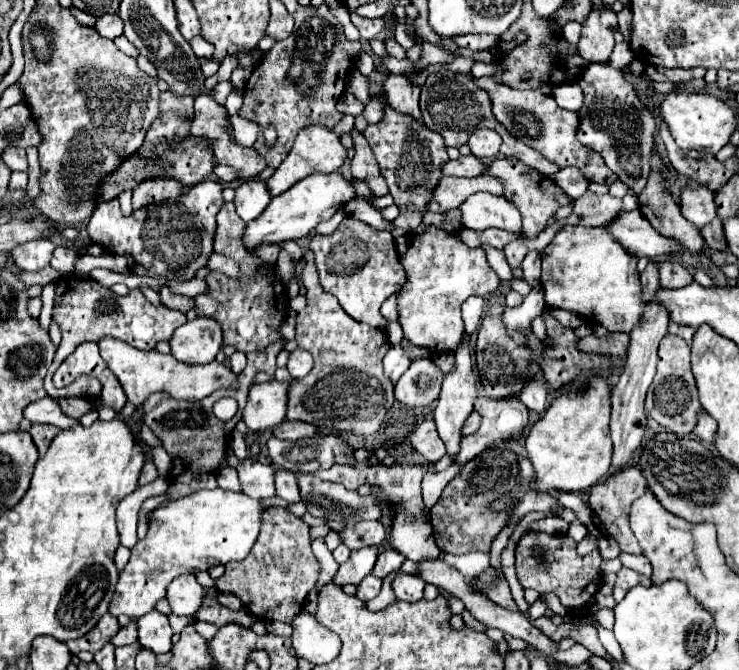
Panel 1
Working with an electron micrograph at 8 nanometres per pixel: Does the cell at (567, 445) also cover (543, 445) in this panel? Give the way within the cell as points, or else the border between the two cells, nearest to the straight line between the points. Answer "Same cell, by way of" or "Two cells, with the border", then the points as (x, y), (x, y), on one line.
Same cell, by way of (553, 442)

